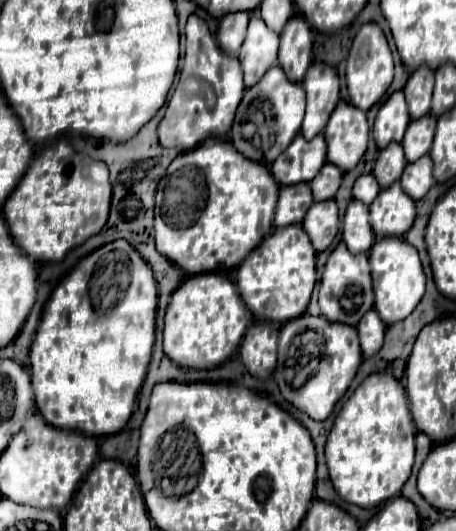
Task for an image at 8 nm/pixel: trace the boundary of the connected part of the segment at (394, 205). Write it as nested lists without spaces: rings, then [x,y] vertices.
[[[399,182],[381,190],[369,210],[369,222],[377,238],[403,238],[417,216],[415,202],[411,202]]]

